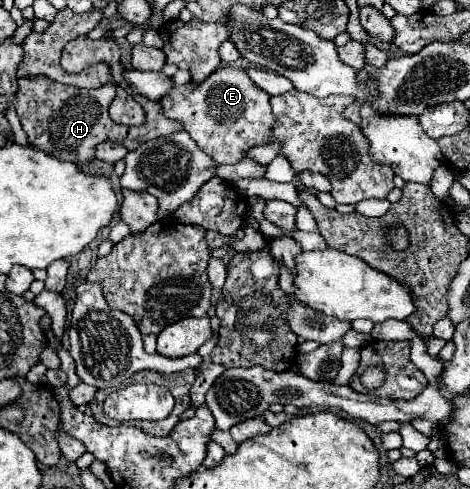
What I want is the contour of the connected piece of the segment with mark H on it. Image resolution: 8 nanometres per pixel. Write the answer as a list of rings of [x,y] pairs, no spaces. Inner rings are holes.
[[[22,77],[18,79],[16,113],[20,117],[22,129],[28,135],[30,145],[62,161],[72,161],[78,167],[84,167],[84,163],[94,157],[94,147],[102,141],[152,141],[184,129],[180,121],[168,119],[164,115],[164,109],[160,107],[158,101],[150,101],[138,95],[136,91],[132,93],[134,99],[140,101],[140,105],[146,111],[146,123],[140,127],[116,125],[108,115],[114,91],[116,91],[114,85],[110,87],[104,85],[98,89],[78,89],[70,85],[60,85],[48,77]]]

